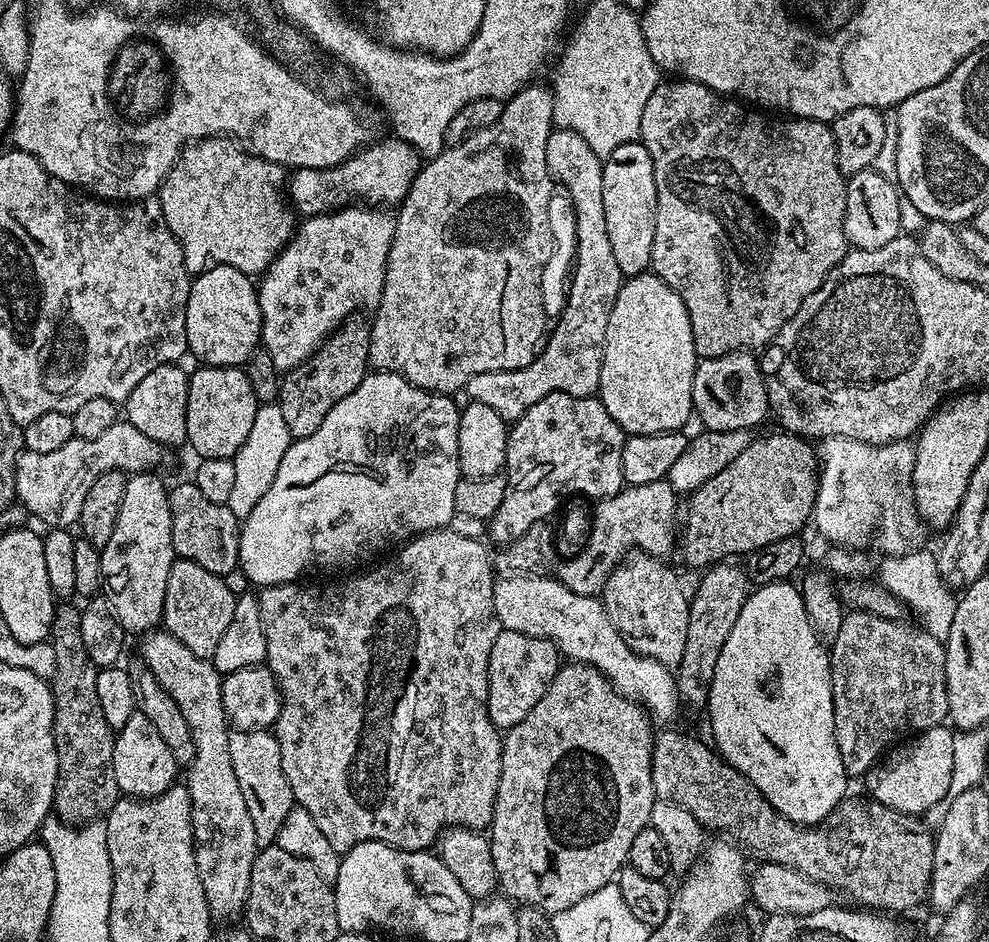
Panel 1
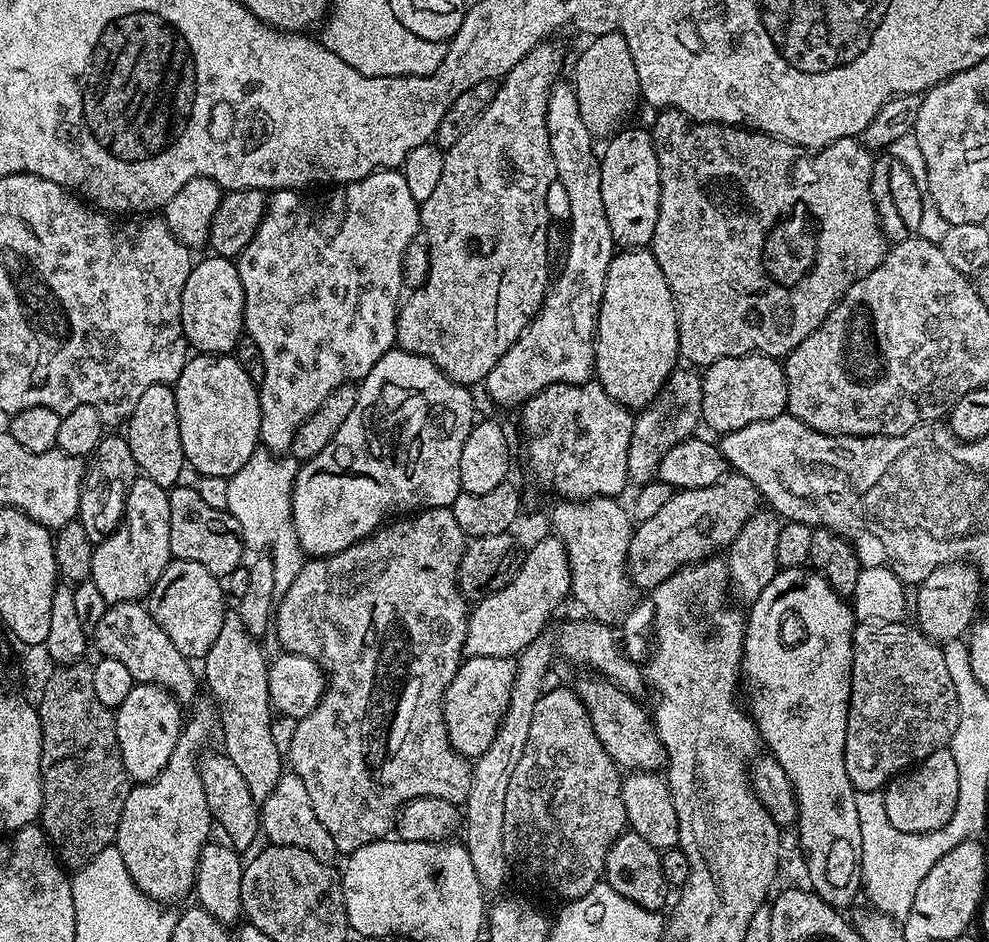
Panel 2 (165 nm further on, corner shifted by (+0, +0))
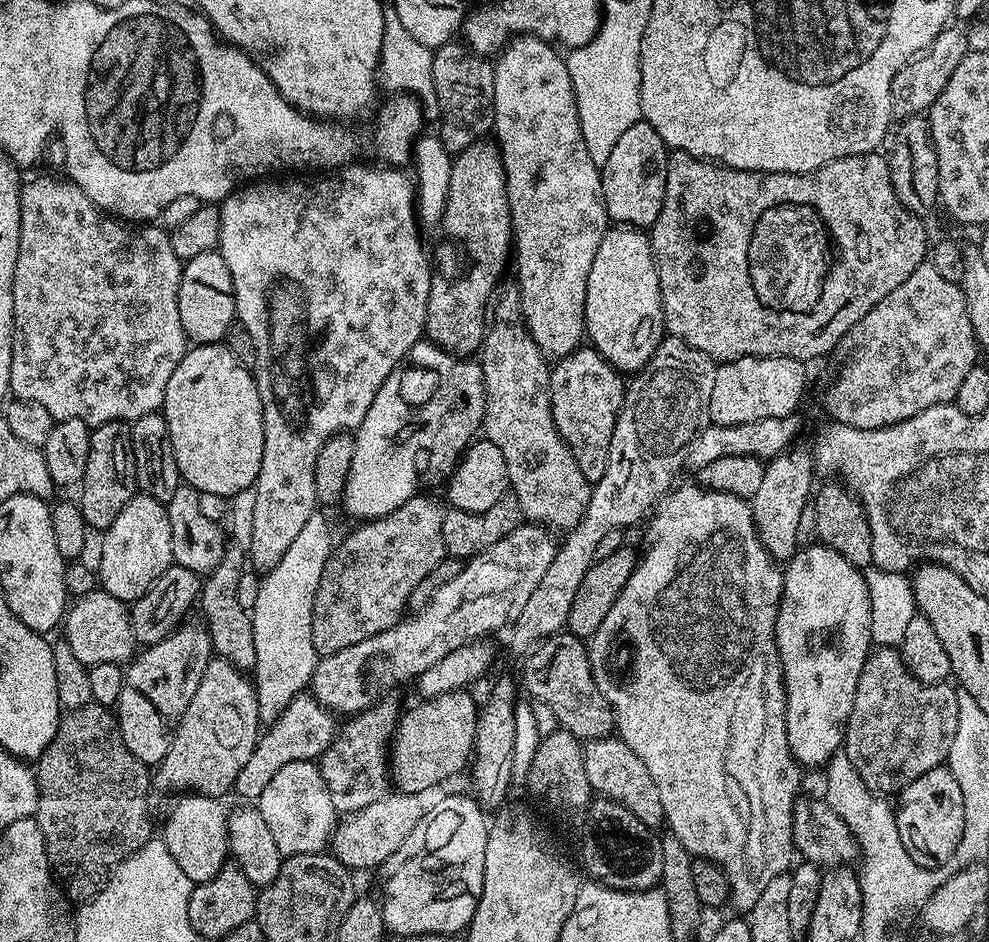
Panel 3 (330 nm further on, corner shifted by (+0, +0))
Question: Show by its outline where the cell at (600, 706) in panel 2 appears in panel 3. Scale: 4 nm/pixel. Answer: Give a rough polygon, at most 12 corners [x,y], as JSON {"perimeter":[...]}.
{"perimeter":[[567,630],[523,660],[525,688],[581,742],[613,735],[588,648]]}

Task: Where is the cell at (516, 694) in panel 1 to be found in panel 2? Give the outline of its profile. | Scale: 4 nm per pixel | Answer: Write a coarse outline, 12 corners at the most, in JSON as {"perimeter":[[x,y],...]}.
{"perimeter":[[469,656],[444,695],[457,752],[490,750],[516,660]]}

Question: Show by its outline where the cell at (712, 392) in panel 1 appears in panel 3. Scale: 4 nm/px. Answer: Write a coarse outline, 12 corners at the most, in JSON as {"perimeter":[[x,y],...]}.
{"perimeter":[[725,360],[714,374],[711,423],[793,415],[805,361]]}

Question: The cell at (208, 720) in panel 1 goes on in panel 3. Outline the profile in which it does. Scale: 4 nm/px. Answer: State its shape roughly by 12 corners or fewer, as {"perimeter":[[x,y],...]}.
{"perimeter":[[77,596],[62,638],[78,662],[124,666],[138,652],[129,605]]}

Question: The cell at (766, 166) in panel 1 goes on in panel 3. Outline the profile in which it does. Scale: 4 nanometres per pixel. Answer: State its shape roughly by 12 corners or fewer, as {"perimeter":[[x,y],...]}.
{"perimeter":[[879,151],[668,158],[667,335],[811,362],[930,252]]}

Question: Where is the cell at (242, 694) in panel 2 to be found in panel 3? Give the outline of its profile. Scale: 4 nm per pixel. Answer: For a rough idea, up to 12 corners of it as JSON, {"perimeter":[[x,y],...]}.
{"perimeter":[[234,542],[203,577],[212,651],[255,669],[252,613],[238,603],[246,552]]}

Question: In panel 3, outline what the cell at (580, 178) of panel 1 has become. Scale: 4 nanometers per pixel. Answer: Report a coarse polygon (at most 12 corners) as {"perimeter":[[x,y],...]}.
{"perimeter":[[513,36],[494,140],[520,309],[542,354],[585,339],[610,221],[567,59]]}

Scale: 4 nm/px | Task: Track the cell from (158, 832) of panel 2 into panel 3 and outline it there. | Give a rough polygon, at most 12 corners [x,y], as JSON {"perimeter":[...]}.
{"perimeter":[[208,661],[155,769],[224,798],[262,735],[256,686]]}

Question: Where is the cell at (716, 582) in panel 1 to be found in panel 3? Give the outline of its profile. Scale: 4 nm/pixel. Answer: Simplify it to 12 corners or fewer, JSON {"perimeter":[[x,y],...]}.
{"perimeter":[[796,447],[765,463],[750,497],[756,533],[777,562],[796,555],[814,492],[814,457]]}

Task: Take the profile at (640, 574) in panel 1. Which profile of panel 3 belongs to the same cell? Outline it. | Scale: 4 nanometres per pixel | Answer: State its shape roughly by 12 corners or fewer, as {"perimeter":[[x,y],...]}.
{"perimeter":[[519,287],[478,353],[482,432],[525,521],[564,534],[592,484],[554,426]]}

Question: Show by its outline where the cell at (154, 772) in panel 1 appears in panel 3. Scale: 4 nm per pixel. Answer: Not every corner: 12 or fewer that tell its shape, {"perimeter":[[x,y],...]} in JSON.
{"perimeter":[[189,619],[127,665],[114,715],[126,750],[166,758],[214,656]]}

